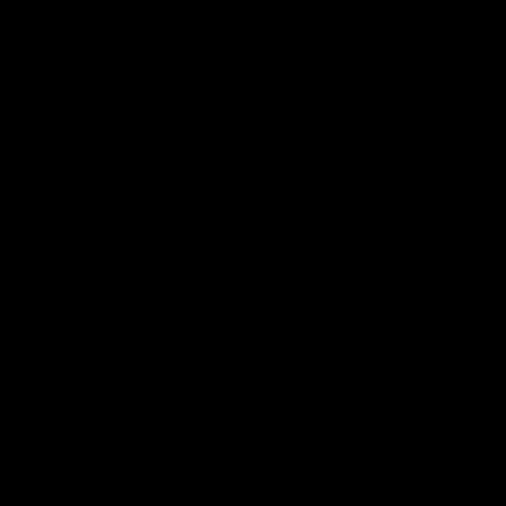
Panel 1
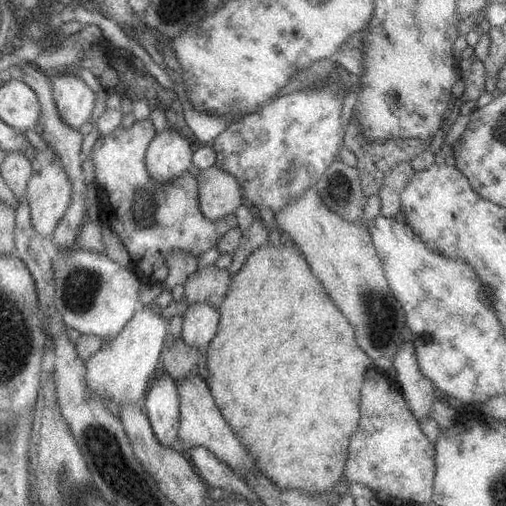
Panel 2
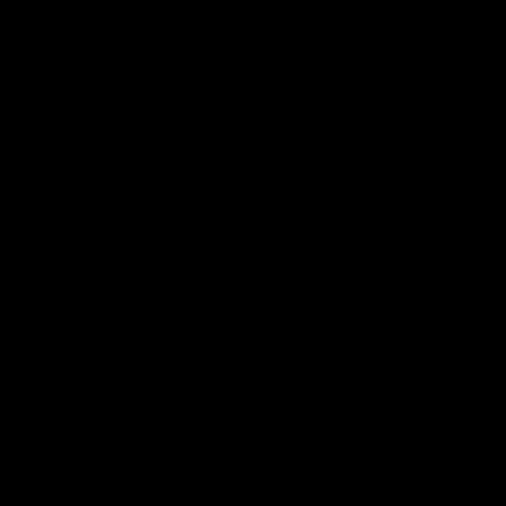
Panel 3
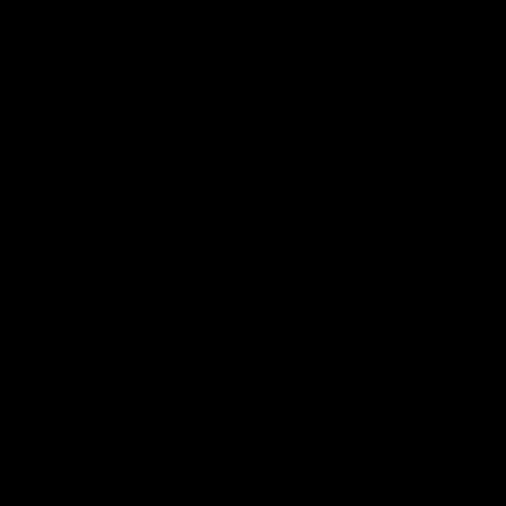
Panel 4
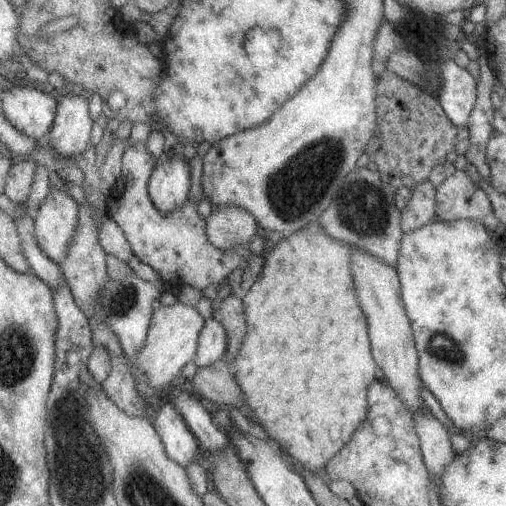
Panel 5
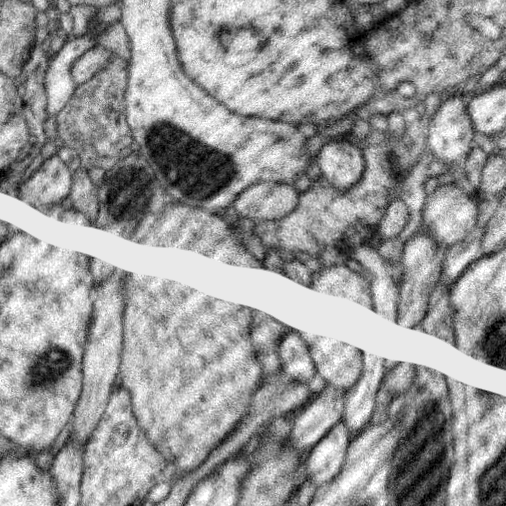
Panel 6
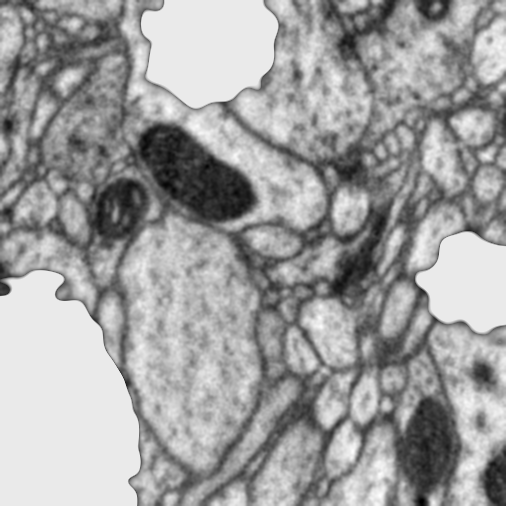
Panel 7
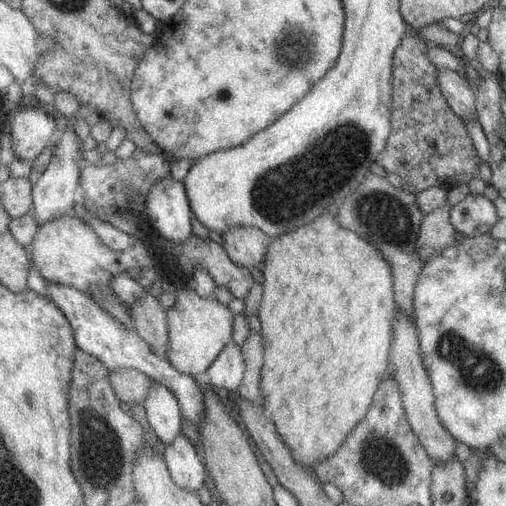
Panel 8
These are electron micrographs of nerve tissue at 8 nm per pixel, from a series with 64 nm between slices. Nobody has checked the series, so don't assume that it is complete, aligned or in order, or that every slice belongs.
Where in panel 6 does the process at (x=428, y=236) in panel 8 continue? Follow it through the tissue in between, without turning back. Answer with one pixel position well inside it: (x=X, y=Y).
(x=85, y=196)

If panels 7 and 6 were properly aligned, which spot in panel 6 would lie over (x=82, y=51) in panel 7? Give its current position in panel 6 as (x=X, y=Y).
(x=86, y=42)

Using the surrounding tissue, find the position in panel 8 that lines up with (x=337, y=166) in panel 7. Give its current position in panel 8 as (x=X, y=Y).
(x=179, y=153)

